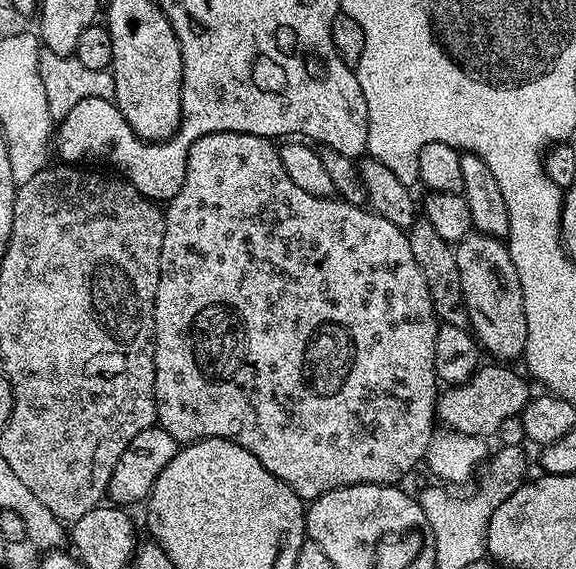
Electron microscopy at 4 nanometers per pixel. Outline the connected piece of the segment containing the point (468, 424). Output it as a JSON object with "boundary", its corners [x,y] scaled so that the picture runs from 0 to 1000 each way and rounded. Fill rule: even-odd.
{"boundary":[[[878,638],[839,640],[802,677],[780,678],[760,699],[759,738],[767,740],[776,756],[804,761],[814,768],[839,772],[863,763],[868,743],[875,736],[901,731],[906,719],[918,708],[924,696],[922,671]],[[920,675],[920,677],[918,677]],[[776,689],[776,691],[774,691]]]}

